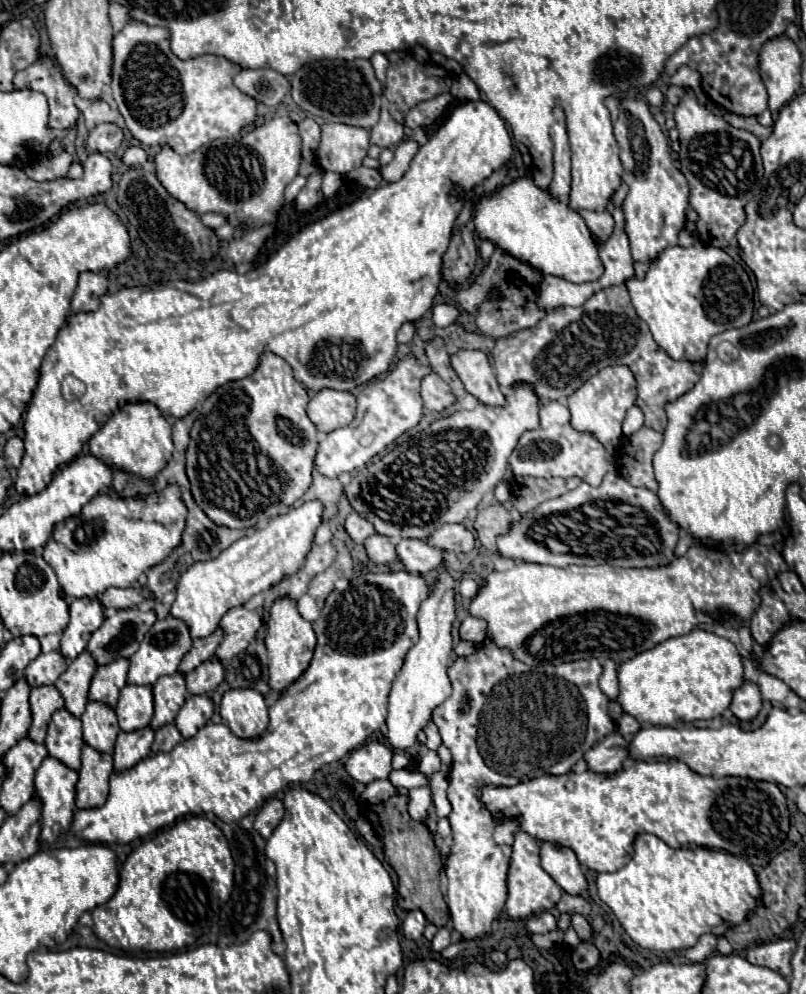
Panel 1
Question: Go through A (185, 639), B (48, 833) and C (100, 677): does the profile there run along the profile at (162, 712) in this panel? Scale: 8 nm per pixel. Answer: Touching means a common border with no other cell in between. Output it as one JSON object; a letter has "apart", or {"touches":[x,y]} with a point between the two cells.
{"A":{"touches":[164,675]},"B":"apart","C":"apart"}

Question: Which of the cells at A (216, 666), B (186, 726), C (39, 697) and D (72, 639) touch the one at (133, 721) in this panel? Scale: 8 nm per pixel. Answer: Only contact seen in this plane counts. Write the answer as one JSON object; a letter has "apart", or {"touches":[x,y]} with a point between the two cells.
{"A":"apart","B":"apart","C":"apart","D":"apart"}

